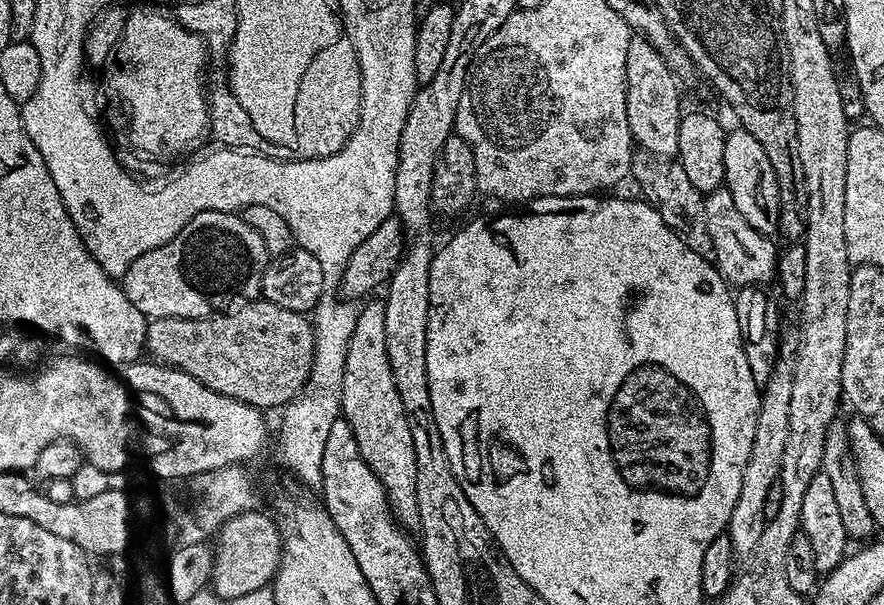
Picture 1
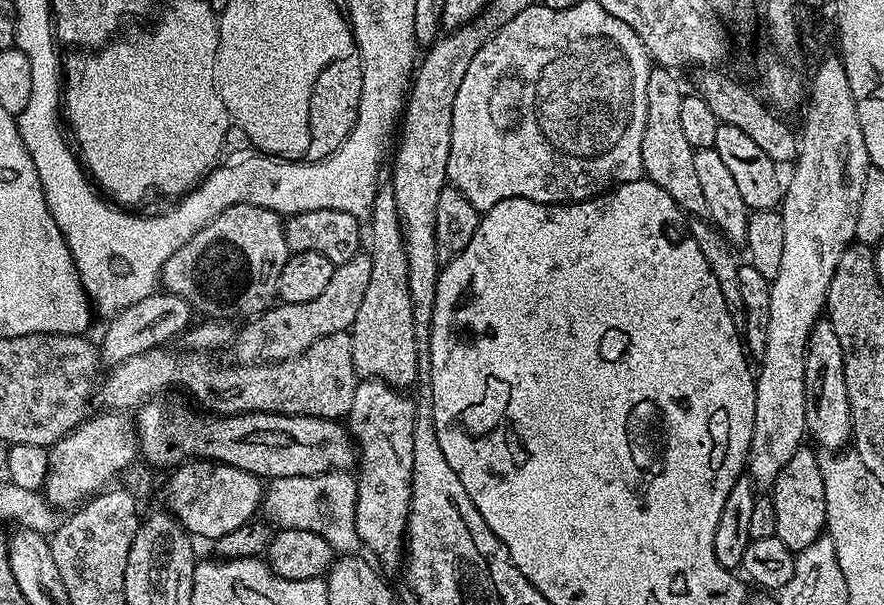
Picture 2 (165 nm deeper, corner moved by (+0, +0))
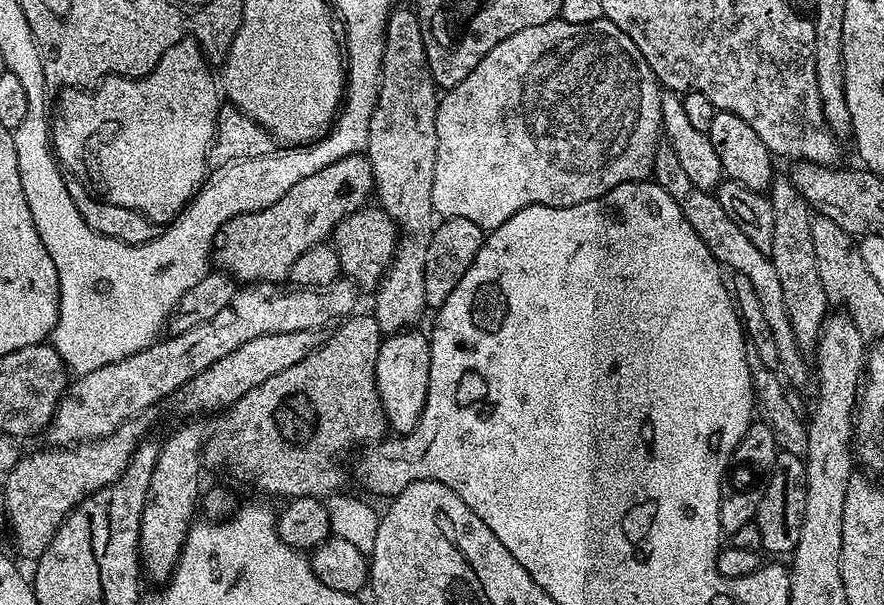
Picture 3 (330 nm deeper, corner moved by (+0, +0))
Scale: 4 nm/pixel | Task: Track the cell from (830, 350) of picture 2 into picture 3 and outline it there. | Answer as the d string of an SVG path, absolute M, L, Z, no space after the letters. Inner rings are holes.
M791 178L773 179L766 195L770 206L774 206L774 246L770 255L774 270L778 270L778 282L782 282L786 314L792 320L794 338L801 349L812 350L820 343L820 330L830 314L830 301L818 274L818 258L814 258L814 238L810 238L814 212Z

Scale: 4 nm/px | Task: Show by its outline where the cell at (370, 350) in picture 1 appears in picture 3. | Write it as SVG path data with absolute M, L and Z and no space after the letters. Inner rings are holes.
M393 7L386 34L384 35L384 53L382 54L382 74L378 102L374 106L374 114L370 118L370 138L366 155L372 167L374 196L379 207L395 222L399 236L396 242L396 254L392 265L384 271L380 284L374 290L376 301L370 308L371 315L380 324L381 333L402 332L413 327L412 324L423 312L426 312L426 250L430 246L430 238L434 227L432 210L432 183L434 182L434 162L438 150L436 137L436 106L438 89L430 74L430 66L426 62L426 46L422 42L422 30L411 7Z

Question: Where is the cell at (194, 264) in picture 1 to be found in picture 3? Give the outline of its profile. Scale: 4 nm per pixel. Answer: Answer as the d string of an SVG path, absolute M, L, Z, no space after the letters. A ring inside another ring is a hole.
M367 155L347 156L330 166L322 166L310 178L294 182L274 206L238 214L220 228L211 259L217 269L244 284L280 284L288 280L290 270L306 250L331 237L342 218L365 207L373 195L372 167Z

